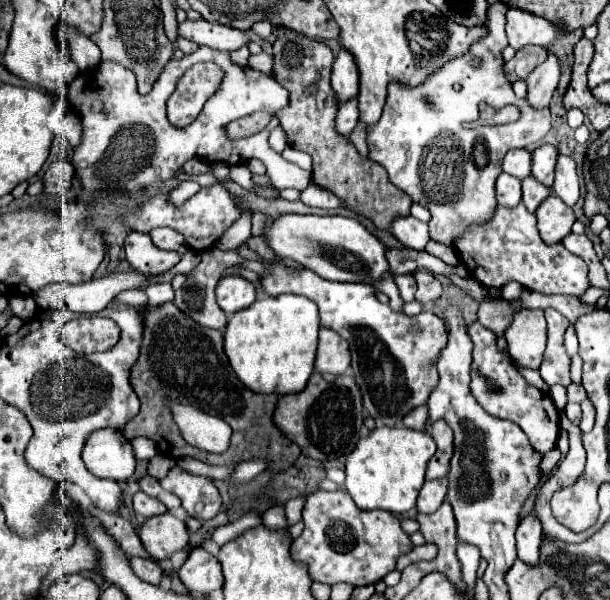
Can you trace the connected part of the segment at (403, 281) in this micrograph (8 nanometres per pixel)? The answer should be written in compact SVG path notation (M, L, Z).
M407 274L394 276L394 282L399 289L400 295L404 302L408 303L415 300L417 285L413 275Z

